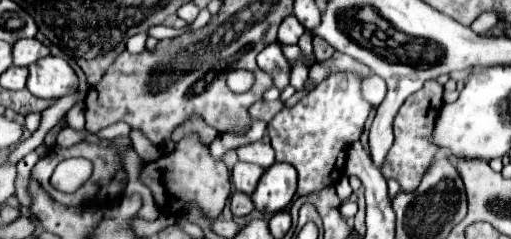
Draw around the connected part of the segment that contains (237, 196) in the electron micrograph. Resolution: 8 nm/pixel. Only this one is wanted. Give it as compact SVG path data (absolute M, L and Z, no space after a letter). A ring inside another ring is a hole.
M235 191L233 193L229 207L231 207L231 213L237 215L237 217L245 217L245 215L249 215L255 209L251 197L249 195L243 195L241 191Z

